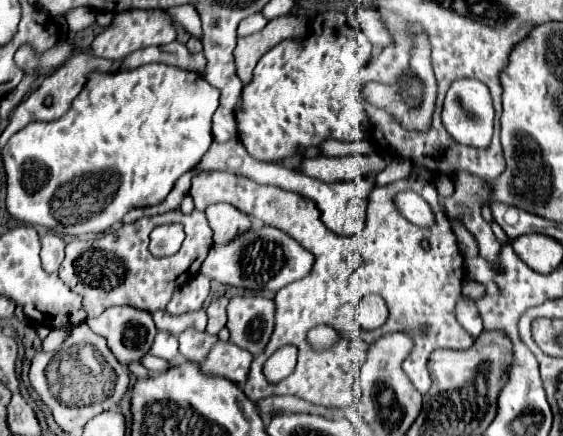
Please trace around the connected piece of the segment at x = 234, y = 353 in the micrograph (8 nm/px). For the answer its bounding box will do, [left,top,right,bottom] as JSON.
[199,339,253,383]

